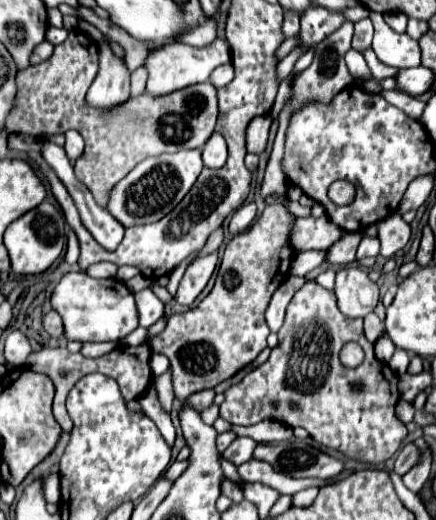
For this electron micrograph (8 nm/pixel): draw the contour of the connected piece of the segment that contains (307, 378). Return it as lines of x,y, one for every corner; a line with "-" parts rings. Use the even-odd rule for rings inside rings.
307,281
293,295
285,313
285,323
277,335
279,335
279,345
271,351
269,359
261,367
245,375
241,383
225,391
221,417
231,421
233,425
255,425
265,419
277,419
289,427
307,429
317,443
329,449
337,449
349,459
371,465
391,459
401,447
401,441
407,437
407,427
395,415
395,405
399,401
399,389
397,389
399,379
385,363
375,359
373,345
363,335
363,319
347,319
347,315
339,311
333,291
323,289
315,281
-
347,341
359,343
365,351
363,363
353,369
345,367
339,361
339,351
-
355,383
363,383
363,387
355,389
353,387
-
291,403
295,403
297,409
293,409

